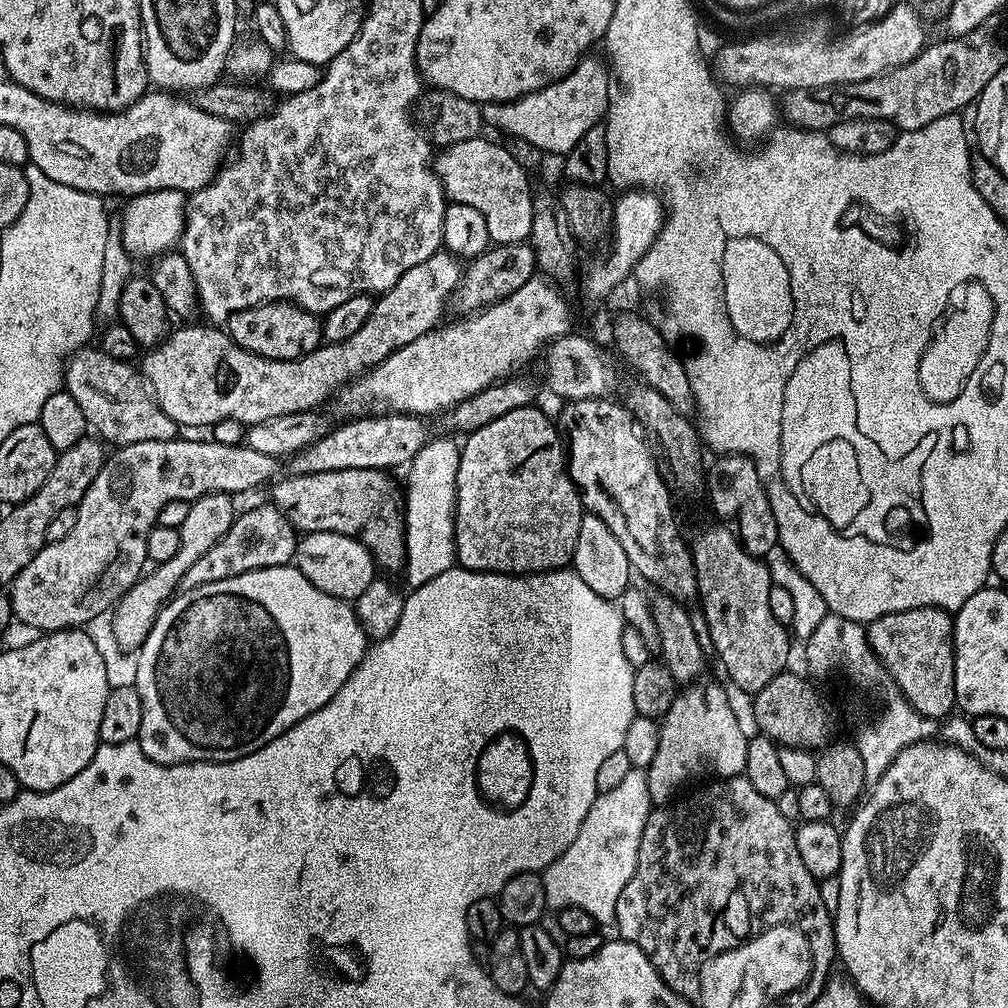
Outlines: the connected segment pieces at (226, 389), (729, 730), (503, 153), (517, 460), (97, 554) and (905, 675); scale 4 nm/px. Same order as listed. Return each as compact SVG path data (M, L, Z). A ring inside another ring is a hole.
M447 250L435 252L426 262L418 262L418 266L410 266L402 278L389 292L383 293L373 303L370 318L362 322L362 330L350 334L337 344L321 343L310 354L300 356L297 360L271 360L265 356L254 354L233 342L227 331L216 326L196 324L193 328L180 328L169 331L168 337L154 348L143 353L143 379L150 389L158 406L181 429L204 428L223 420L237 420L245 426L258 422L270 422L270 418L282 418L282 414L298 414L311 412L319 404L333 399L336 393L346 384L351 384L358 376L363 376L374 366L378 366L390 354L402 350L402 346L410 346L414 338L422 338L422 334L432 331L441 323L440 315L444 307L450 304L455 290L460 284L462 264L457 257Z
M707 678L687 685L660 720L658 750L646 770L653 805L669 803L679 793L676 791L691 780L741 775L746 766L748 742L722 685Z
M483 135L470 138L466 142L452 144L435 157L434 170L440 176L445 197L453 204L474 206L486 218L486 230L490 230L492 244L522 244L532 234L532 194L533 185L528 185L529 173L507 152L505 145L492 140L484 140Z
M536 406L519 408L518 410L510 410L510 414L502 414L502 418L494 418L494 422L486 422L486 426L482 426L478 430L467 433L463 437L462 447L460 449L460 461L458 462L458 478L456 479L456 521L454 522L454 530L456 531L456 558L461 568L468 568L472 572L507 572L509 574L531 574L534 572L550 572L557 568L568 568L572 562L574 554L574 546L578 546L578 526L582 526L582 518L586 515L586 509L580 499L580 493L571 476L568 474L566 467L566 444L562 439L561 433L558 431L557 425L548 421L548 416L544 412L539 412Z
M211 438L182 439L134 442L117 447L113 451L116 453L113 456L111 453L105 459L102 470L98 470L94 482L90 482L86 494L82 494L82 502L75 507L78 522L74 522L74 530L70 530L66 538L58 538L58 542L45 543L44 548L34 554L30 566L26 566L12 579L6 595L12 606L13 617L19 623L21 620L26 627L37 628L35 631L40 634L88 626L84 624L98 619L104 611L105 615L121 594L140 579L149 563L146 538L150 530L156 527L156 519L166 502L191 502L215 492L248 492L259 484L267 485L277 475L278 462L270 458L270 454L258 454L258 450L250 450L244 444L222 446Z
M916 607L883 615L867 625L871 648L916 712L940 720L954 709L954 656L951 613L936 607Z

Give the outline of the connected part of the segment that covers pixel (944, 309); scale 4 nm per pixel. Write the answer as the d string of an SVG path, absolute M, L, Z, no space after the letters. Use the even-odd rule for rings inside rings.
M944 276L946 291L940 312L928 320L928 333L933 337L919 362L920 388L936 404L948 404L960 396L970 374L983 361L990 332L995 332L996 314L999 311L995 292L978 276L961 276L953 279Z

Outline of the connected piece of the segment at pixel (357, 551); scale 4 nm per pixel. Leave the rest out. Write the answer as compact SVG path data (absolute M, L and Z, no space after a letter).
M310 532L301 535L296 542L294 566L314 586L318 586L318 590L322 590L339 600L347 600L349 602L355 602L358 594L362 594L362 590L366 590L366 586L370 586L370 582L377 579L378 576L376 562L372 559L370 550L362 541L355 540L353 536L334 534L333 532Z

